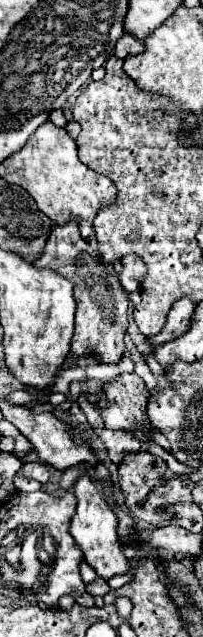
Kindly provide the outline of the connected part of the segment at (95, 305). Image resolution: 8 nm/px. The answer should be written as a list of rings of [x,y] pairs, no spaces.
[[[72,218],[66,224],[52,226],[42,256],[34,262],[36,266],[50,266],[64,272],[74,284],[76,298],[76,328],[72,336],[72,354],[86,356],[94,354],[104,364],[120,362],[124,354],[124,334],[128,326],[128,296],[124,294],[118,276],[108,274],[106,264],[94,256],[88,240],[80,236],[78,220]]]

